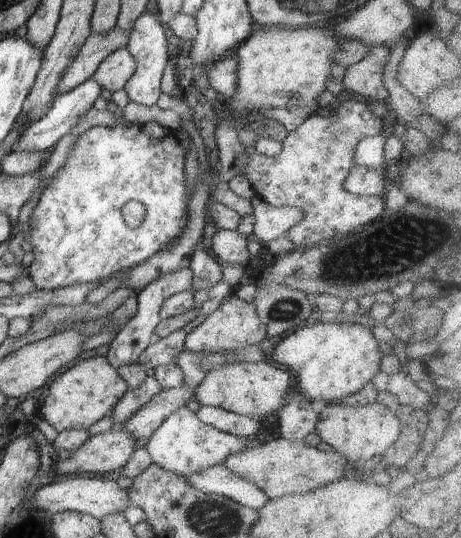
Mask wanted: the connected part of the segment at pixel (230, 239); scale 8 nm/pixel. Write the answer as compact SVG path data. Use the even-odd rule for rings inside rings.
M217 229L209 248L218 260L227 265L246 266L250 255L247 250L248 241L249 238L244 238L237 230Z

